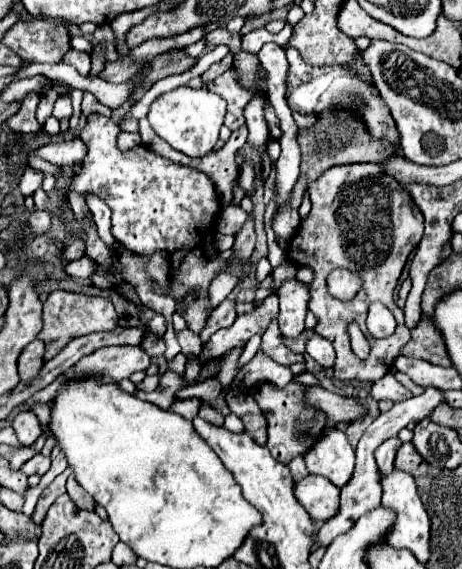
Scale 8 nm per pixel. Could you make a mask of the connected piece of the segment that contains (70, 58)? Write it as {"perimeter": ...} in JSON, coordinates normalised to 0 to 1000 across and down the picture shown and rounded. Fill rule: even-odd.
{"perimeter":[[[149,90],[141,97],[141,111],[167,118],[167,125],[175,132],[193,132],[193,125],[197,125],[197,104],[188,93],[175,93],[175,90]]]}

